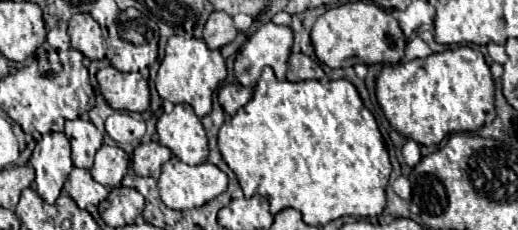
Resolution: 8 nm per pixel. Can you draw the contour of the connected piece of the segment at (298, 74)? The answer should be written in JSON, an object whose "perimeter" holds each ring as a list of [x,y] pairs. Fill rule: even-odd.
{"perimeter":[[[291,54],[289,58],[289,82],[299,82],[299,80],[323,80],[325,72],[319,62],[309,58],[307,54]]]}

